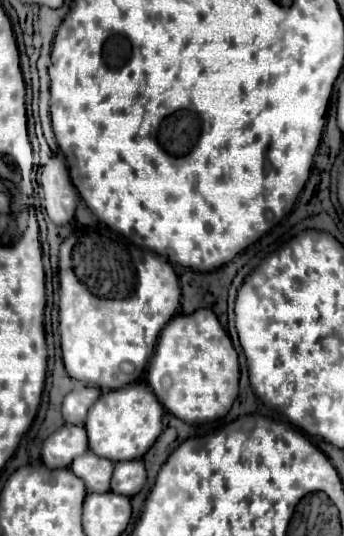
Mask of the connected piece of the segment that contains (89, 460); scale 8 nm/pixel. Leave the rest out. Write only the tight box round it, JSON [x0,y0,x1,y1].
[71,451,113,493]

